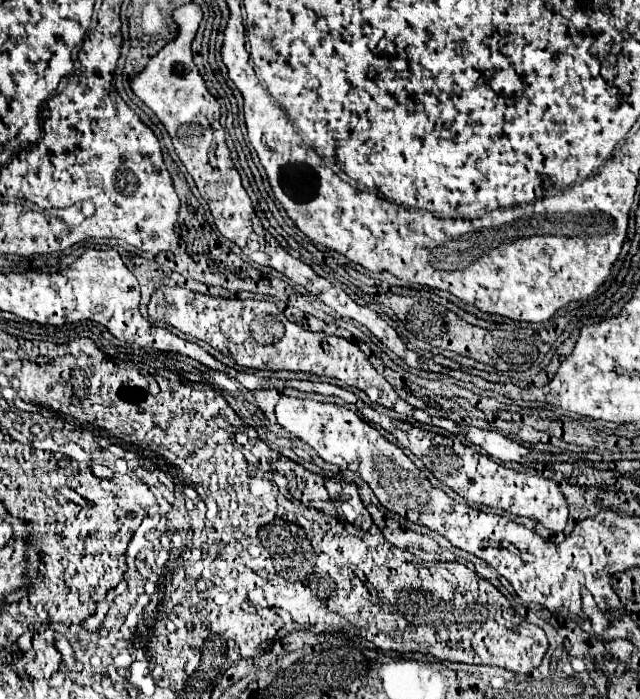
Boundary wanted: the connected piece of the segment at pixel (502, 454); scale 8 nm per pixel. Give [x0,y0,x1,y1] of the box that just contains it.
[482,432,530,463]

